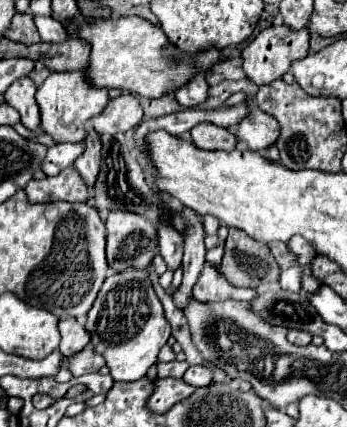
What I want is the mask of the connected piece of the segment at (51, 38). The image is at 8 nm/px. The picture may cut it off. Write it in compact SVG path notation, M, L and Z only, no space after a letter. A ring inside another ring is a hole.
M35 16L35 24L37 24L37 30L41 34L41 40L43 42L53 42L53 44L61 44L61 42L67 42L69 36L67 36L67 30L63 28L61 22L53 20L53 18L43 18L43 16Z

